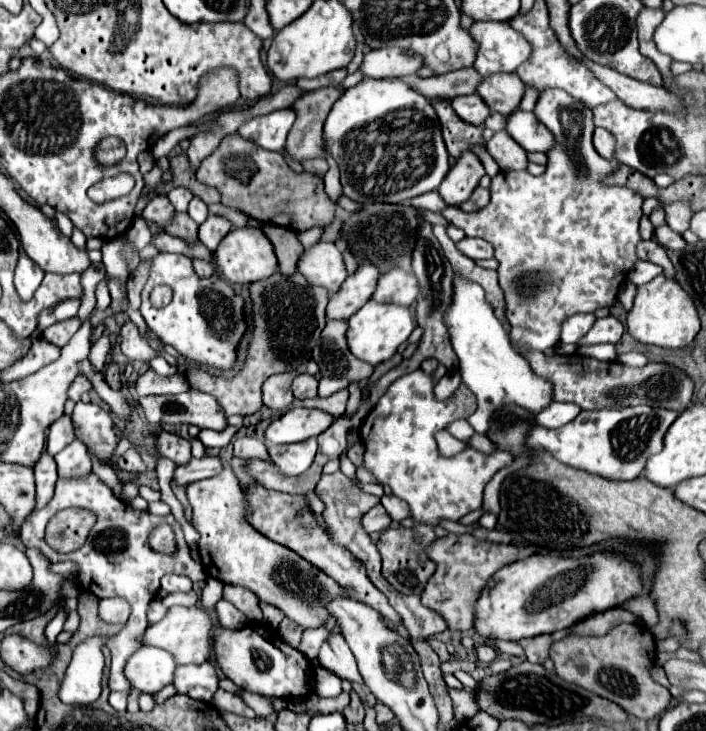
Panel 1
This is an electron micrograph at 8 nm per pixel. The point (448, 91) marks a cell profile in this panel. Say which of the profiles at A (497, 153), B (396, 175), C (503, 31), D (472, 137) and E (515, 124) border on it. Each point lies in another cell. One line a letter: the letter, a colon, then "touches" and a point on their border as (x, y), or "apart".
A: apart
B: touches (415, 89)
C: touches (477, 71)
D: touches (440, 99)
E: apart

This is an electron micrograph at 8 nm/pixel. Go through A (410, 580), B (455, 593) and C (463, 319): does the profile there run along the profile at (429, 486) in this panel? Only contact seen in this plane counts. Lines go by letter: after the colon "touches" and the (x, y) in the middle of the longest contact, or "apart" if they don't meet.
A: touches (416, 544)
B: touches (431, 544)
C: touches (474, 396)

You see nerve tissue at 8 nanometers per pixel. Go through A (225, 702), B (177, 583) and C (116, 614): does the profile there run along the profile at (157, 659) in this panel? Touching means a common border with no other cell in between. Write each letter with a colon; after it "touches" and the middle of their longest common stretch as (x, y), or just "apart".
A: apart
B: apart
C: apart

